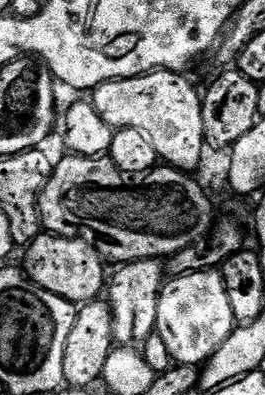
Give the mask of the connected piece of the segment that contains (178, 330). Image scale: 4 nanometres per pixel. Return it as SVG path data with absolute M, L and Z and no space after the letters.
M217 270L171 278L158 294L156 331L164 339L175 364L183 367L205 364L214 356L216 349L228 341L235 326L232 301L228 301L228 289L224 289L224 281Z

